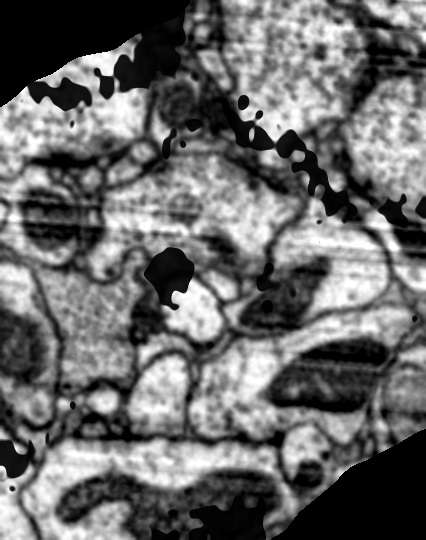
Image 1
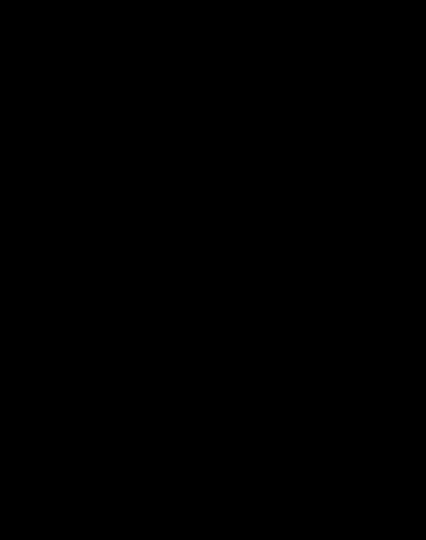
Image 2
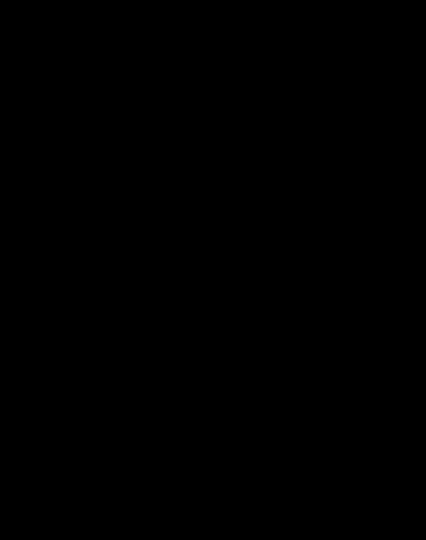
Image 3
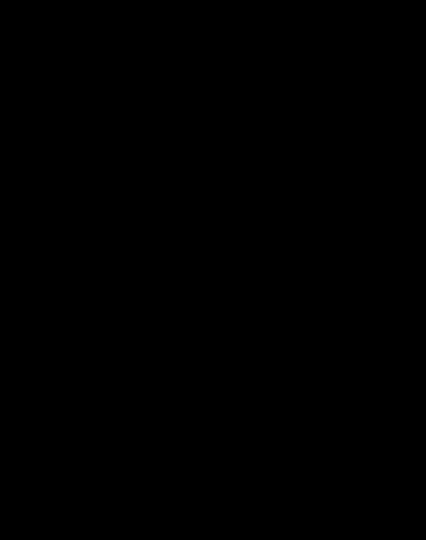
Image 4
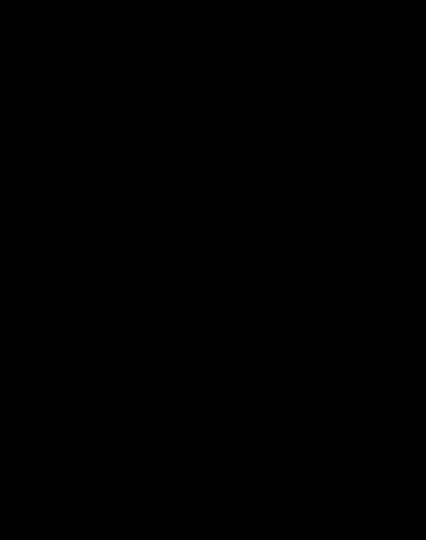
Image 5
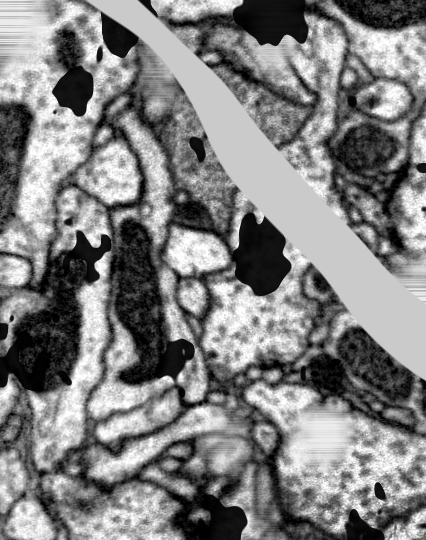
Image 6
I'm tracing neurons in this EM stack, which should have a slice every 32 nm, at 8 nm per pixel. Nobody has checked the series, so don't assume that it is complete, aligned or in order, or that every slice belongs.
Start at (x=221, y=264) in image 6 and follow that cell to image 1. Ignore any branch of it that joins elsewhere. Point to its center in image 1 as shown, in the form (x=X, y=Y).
(x=189, y=307)

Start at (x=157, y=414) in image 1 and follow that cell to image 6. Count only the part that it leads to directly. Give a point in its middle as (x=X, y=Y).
(x=113, y=176)

